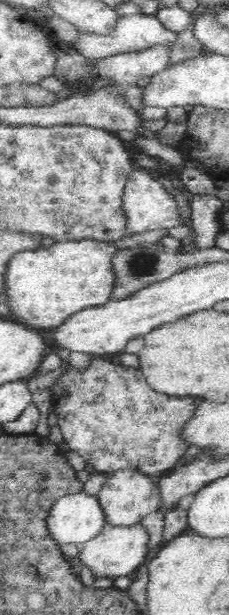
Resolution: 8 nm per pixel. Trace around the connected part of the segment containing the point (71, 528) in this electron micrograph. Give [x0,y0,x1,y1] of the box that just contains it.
[47,490,108,545]

